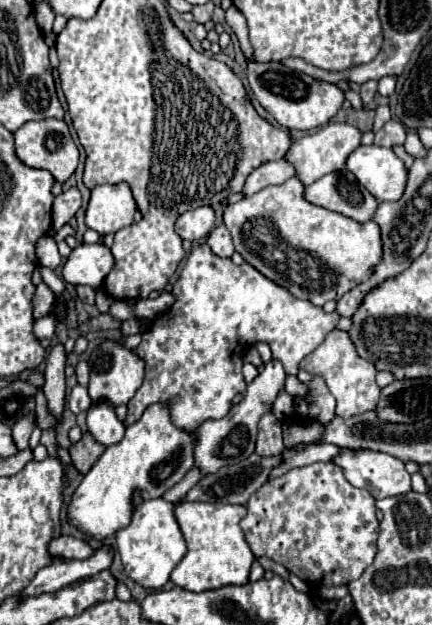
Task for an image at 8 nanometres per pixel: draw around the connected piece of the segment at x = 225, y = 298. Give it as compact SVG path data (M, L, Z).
M197 245L191 251L171 293L175 303L157 319L153 319L151 327L141 335L141 343L133 349L133 353L145 361L145 379L135 397L127 403L127 419L123 421L125 425L141 419L143 411L153 403L165 403L169 407L173 425L181 427L183 431L193 431L207 419L221 419L229 413L233 397L239 391L245 391L241 375L243 349L259 341L265 342L271 348L272 358L279 359L289 375L297 375L303 357L319 347L325 335L333 331L339 321L335 311L325 313L321 307L315 307L309 301L295 299L249 263L235 265L231 259L213 255L209 245Z

